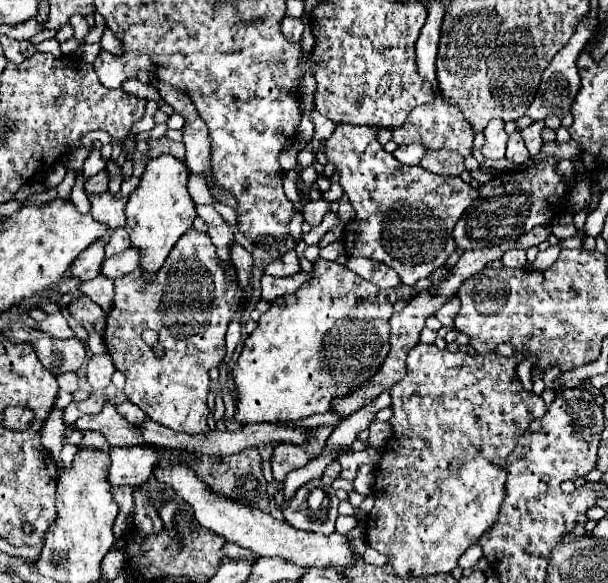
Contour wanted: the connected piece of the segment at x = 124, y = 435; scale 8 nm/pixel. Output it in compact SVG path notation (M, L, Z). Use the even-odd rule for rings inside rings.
M110 402L104 404L100 414L78 418L76 426L80 430L96 430L96 432L100 432L108 440L110 446L150 446L140 436L138 426L126 422Z

